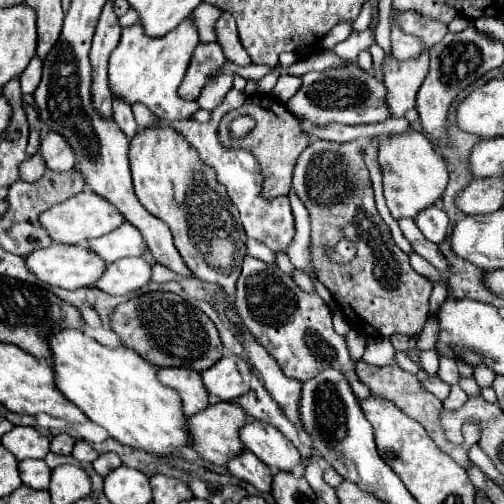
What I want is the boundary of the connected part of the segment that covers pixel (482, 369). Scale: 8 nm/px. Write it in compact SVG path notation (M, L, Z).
M476 364L474 366L474 378L478 382L478 386L490 386L492 380L494 380L494 372L486 366L486 364Z

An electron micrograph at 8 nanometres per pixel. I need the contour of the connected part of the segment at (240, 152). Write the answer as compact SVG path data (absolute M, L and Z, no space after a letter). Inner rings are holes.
M232 88L226 94L224 102L216 110L212 110L212 120L208 124L200 124L196 120L186 120L186 122L172 122L172 126L178 132L182 132L184 138L190 142L190 146L194 146L200 152L202 160L216 170L218 182L226 186L232 204L240 210L240 220L242 220L242 226L244 226L248 238L254 238L254 240L266 244L274 252L288 252L288 246L296 232L288 196L278 196L272 200L264 198L262 196L264 176L262 176L262 170L258 168L258 160L254 158L254 154L244 148L226 148L218 138L218 124L220 124L222 116L228 114L230 110L240 108L244 102L246 102L246 94Z

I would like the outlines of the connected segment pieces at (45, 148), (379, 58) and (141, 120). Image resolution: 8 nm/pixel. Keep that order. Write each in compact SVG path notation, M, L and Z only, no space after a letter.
M48 132L42 138L40 144L40 154L46 160L46 166L52 170L70 170L74 168L74 150L70 148L70 144L66 144L66 138L58 132Z
M372 44L372 46L370 46L370 54L372 54L372 60L374 60L374 76L376 76L376 80L384 82L382 64L384 64L384 58L386 58L386 54L384 54L384 50L382 50L378 44Z
M132 104L132 112L134 112L138 126L152 126L152 124L160 122L160 118L156 118L144 104Z

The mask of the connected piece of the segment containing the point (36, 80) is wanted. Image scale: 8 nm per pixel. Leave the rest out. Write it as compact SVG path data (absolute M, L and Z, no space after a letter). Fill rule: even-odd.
M32 58L28 68L20 74L20 82L22 82L22 92L24 94L34 94L34 90L40 84L40 72L42 72L42 62L38 58Z

